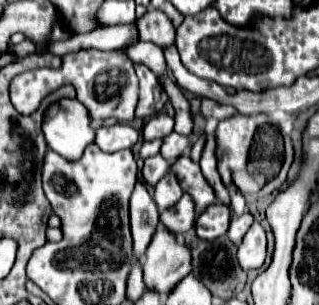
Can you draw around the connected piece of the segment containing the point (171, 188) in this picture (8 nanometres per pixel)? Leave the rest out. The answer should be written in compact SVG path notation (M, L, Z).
M172 174L164 176L164 178L154 186L154 200L156 200L160 212L166 210L166 208L170 208L170 206L174 206L174 204L180 200L182 194L184 194L184 192L182 192L182 188L180 188L180 182L178 182L176 176L172 176Z

